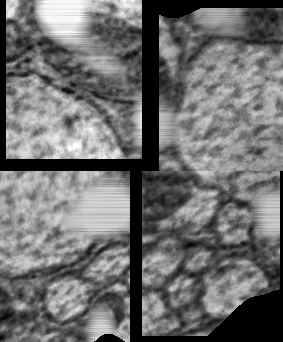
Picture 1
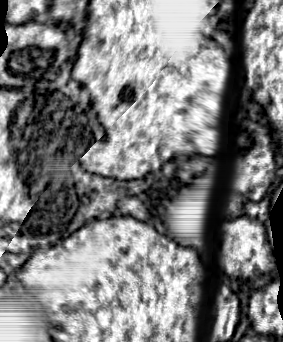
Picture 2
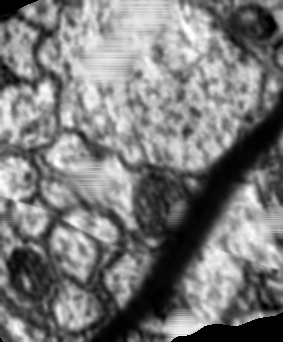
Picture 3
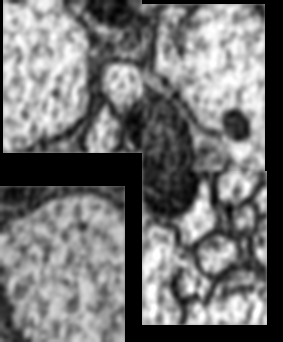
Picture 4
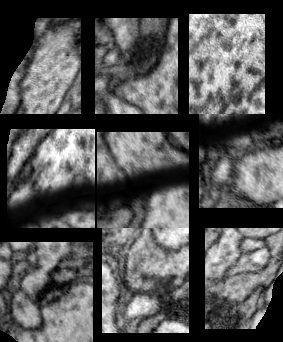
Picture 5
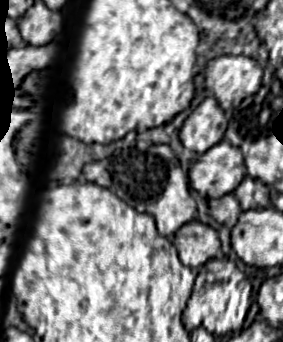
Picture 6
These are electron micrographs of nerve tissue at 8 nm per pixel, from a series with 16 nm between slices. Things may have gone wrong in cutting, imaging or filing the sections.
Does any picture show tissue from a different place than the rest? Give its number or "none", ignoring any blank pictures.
5

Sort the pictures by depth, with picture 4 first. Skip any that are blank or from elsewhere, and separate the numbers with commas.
4, 6, 3, 2, 1

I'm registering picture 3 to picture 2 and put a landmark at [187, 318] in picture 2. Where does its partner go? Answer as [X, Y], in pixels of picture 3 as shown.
[99, 94]

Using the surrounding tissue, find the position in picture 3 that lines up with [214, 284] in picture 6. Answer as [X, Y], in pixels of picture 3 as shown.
[36, 125]

